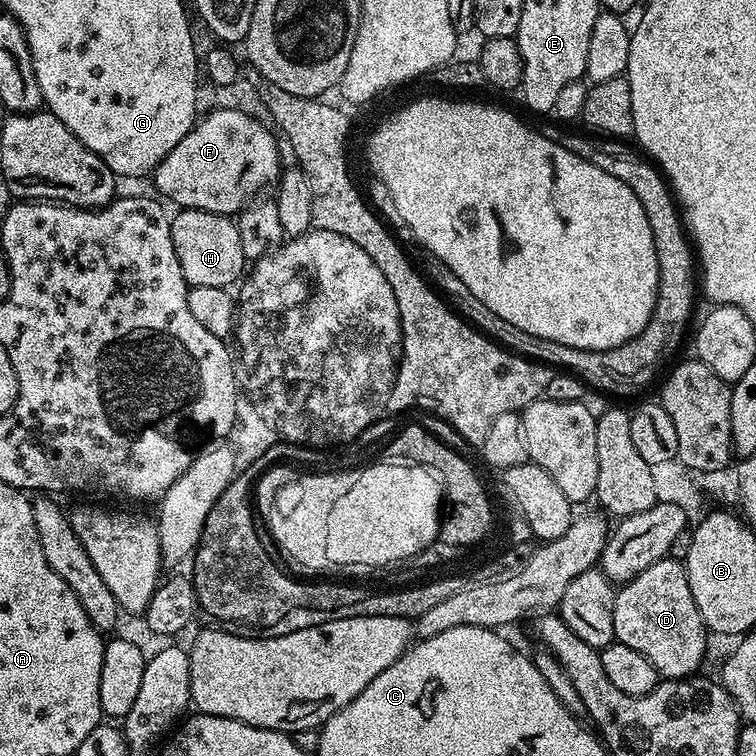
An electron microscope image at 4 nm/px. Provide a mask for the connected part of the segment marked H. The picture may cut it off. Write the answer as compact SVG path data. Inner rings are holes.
M186 208L175 214L177 216L173 215L170 220L174 254L178 254L178 266L182 266L186 282L193 288L218 286L231 289L246 272L237 221L230 216L219 216L197 208Z

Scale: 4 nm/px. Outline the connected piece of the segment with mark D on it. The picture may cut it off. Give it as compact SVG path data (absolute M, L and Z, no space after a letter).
M673 558L654 562L642 574L629 580L616 593L614 637L619 643L638 650L666 680L682 680L699 673L709 633L700 617L694 594L690 594L688 569Z

